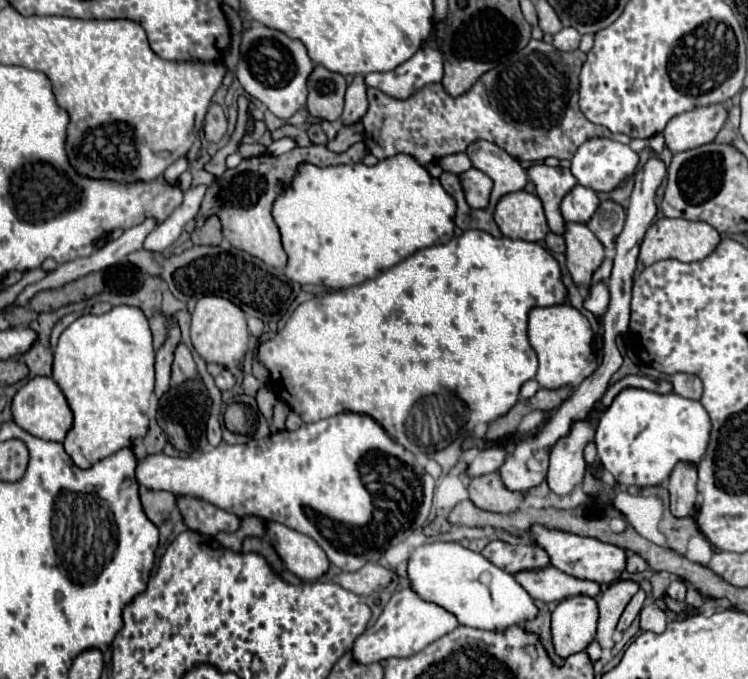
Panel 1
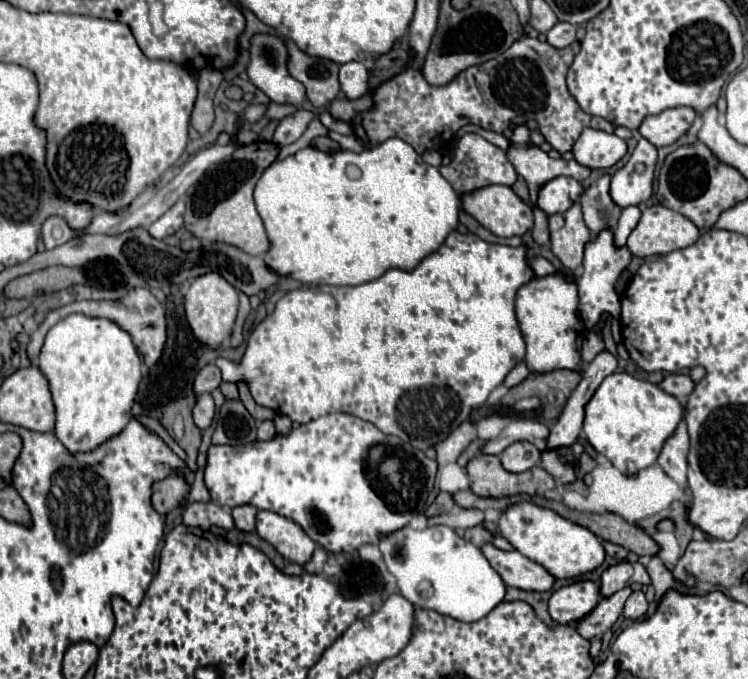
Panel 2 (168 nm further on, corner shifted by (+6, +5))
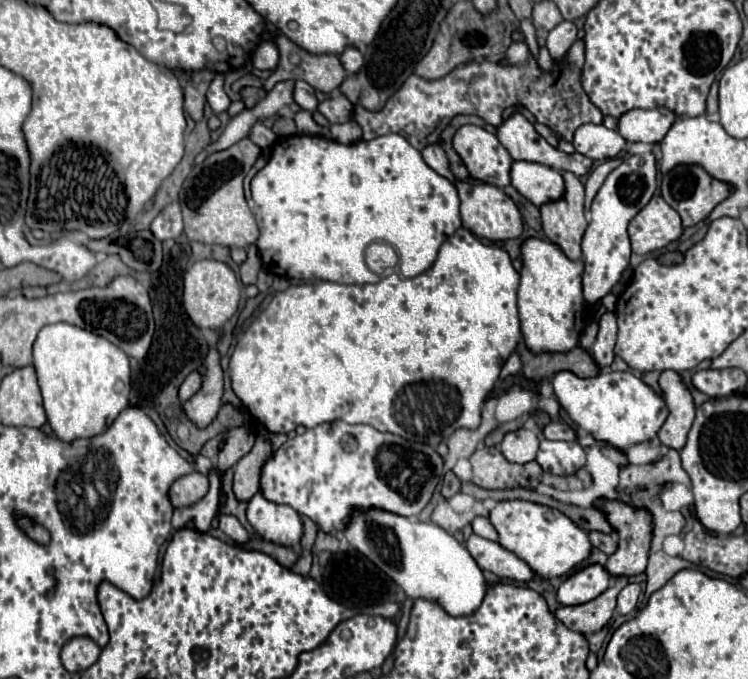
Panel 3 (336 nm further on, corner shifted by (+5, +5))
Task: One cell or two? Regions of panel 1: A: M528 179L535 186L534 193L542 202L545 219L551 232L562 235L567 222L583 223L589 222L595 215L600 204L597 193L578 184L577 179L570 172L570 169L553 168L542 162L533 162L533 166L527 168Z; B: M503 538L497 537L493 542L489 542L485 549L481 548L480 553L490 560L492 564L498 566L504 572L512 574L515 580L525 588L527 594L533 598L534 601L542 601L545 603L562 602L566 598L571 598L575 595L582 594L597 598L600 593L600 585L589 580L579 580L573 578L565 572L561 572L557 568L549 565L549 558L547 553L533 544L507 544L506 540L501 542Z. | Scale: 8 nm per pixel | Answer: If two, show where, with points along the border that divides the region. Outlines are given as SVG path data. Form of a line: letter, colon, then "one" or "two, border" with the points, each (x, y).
A: two, border (577, 182), (560, 200), (559, 211), (566, 222)
B: two, border (550, 565), (536, 569), (520, 570), (513, 574)

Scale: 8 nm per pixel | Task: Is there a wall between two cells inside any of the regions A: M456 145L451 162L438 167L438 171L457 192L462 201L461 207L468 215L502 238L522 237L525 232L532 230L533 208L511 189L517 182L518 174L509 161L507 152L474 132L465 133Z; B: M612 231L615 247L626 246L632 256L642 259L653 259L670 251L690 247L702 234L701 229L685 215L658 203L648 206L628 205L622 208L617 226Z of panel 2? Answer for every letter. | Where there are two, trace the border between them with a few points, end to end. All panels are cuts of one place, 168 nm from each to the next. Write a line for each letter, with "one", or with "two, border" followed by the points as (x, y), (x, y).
A: two, border (510, 186), (483, 186), (461, 198)
B: two, border (643, 206), (638, 223), (627, 237), (626, 246)

